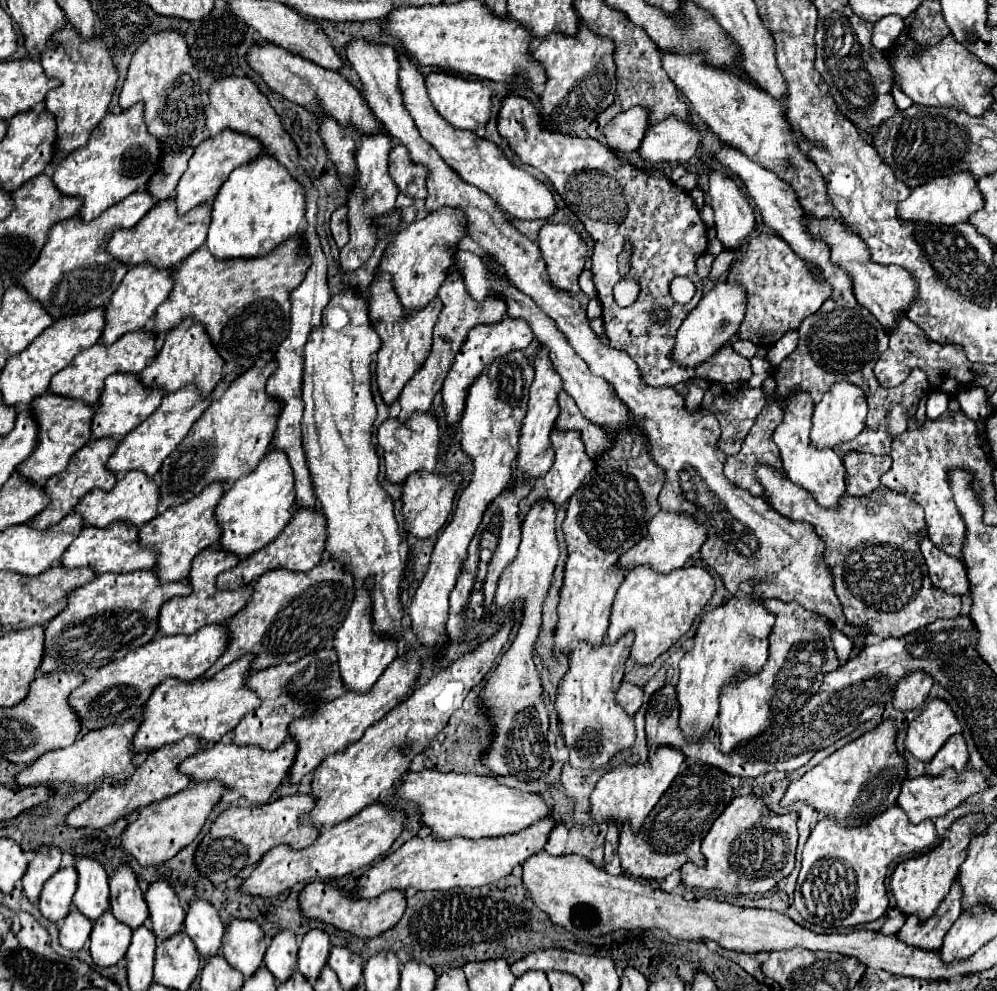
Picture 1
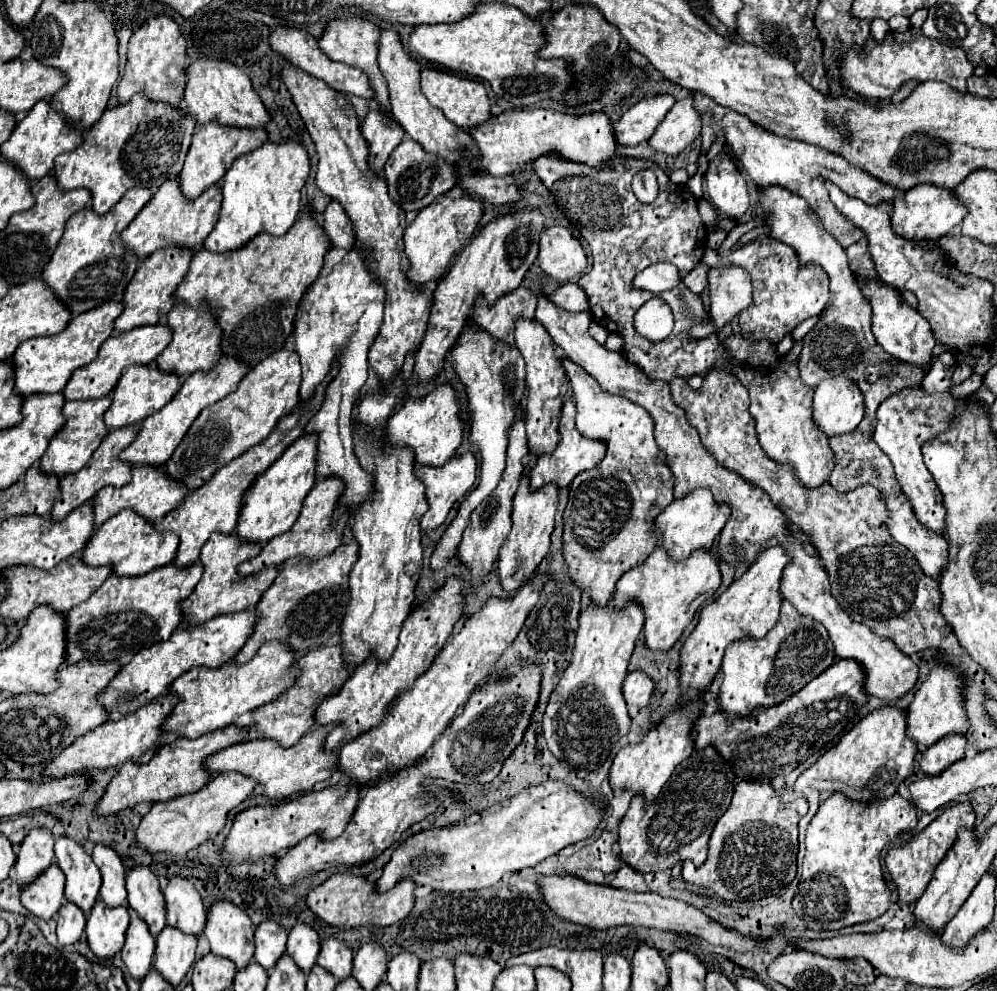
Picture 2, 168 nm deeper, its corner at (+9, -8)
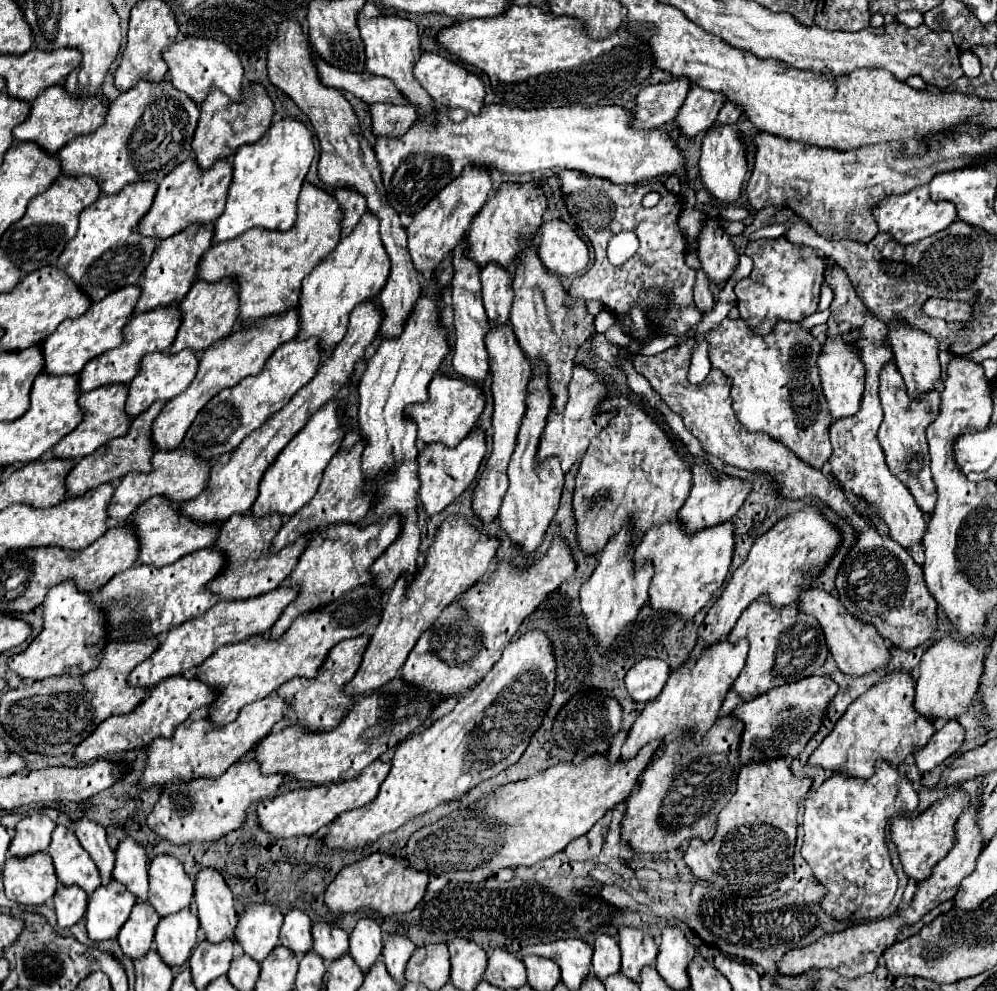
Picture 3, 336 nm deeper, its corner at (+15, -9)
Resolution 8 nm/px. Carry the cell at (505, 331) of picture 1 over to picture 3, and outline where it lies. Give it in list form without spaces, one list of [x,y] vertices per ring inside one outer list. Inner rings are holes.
[[[489,264],[489,268],[481,270],[483,306],[493,326],[505,326],[509,322],[513,300],[511,282],[511,274],[505,272],[505,268],[497,268],[497,264]]]

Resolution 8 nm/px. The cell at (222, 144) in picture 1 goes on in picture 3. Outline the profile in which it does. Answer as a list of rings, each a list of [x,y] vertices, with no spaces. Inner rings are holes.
[[[245,84],[243,88],[243,100],[231,102],[223,92],[213,90],[201,104],[201,116],[199,124],[191,142],[197,166],[203,170],[209,170],[217,160],[231,158],[239,146],[257,142],[271,126],[273,118],[273,102],[269,100],[265,88],[261,84]]]

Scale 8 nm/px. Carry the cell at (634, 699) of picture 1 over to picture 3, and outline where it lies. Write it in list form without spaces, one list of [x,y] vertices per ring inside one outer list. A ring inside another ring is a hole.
[[[657,658],[649,660],[649,662],[639,660],[625,674],[625,688],[635,702],[647,704],[661,694],[669,674],[671,674],[671,670],[663,660],[657,660]]]

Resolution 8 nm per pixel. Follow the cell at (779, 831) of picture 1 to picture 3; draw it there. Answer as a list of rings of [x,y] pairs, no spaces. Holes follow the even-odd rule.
[[[787,760],[743,766],[737,778],[737,792],[721,810],[715,836],[709,844],[693,840],[685,852],[691,874],[737,896],[769,896],[777,884],[793,872],[795,828],[799,798],[811,788],[809,778],[793,778]]]

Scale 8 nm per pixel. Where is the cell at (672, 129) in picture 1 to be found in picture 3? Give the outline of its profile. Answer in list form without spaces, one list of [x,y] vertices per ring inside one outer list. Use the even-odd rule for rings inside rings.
[[[691,88],[681,110],[677,112],[673,124],[677,126],[679,134],[685,138],[695,138],[701,132],[707,132],[709,126],[715,122],[717,112],[721,110],[725,96],[717,92],[709,92],[703,88]]]

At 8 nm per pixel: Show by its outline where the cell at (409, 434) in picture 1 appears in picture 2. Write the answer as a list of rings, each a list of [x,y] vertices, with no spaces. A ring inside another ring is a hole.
[[[439,385],[429,395],[421,399],[409,399],[387,423],[385,435],[397,447],[411,447],[415,451],[415,461],[421,465],[439,467],[447,463],[463,441],[465,421],[461,417],[463,407],[455,389],[451,385]]]

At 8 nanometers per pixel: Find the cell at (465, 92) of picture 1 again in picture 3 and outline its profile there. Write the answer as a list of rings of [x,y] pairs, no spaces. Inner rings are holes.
[[[423,54],[421,60],[415,64],[413,74],[417,82],[429,92],[429,96],[443,108],[453,110],[453,108],[463,108],[473,114],[479,114],[483,108],[483,98],[485,98],[485,88],[483,80],[475,76],[473,72],[467,72],[463,66],[439,56],[439,54]]]

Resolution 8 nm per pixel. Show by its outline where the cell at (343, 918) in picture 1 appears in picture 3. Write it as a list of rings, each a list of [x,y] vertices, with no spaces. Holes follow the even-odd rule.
[[[371,854],[361,862],[345,866],[341,872],[337,872],[329,888],[325,888],[325,906],[333,916],[355,912],[361,908],[375,910],[381,916],[411,912],[423,898],[427,880],[429,878],[425,874],[405,868],[405,860],[393,860],[391,856]]]

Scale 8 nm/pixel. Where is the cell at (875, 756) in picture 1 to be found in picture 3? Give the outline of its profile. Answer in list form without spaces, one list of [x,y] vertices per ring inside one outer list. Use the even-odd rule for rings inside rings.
[[[891,672],[871,690],[861,694],[835,724],[833,732],[811,754],[809,766],[819,766],[833,774],[869,780],[879,760],[901,766],[907,756],[915,754],[933,736],[933,724],[913,712],[913,678],[907,672]]]

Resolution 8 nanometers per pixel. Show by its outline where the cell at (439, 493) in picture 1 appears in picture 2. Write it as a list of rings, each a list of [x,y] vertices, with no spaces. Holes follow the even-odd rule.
[[[465,453],[459,457],[453,457],[449,463],[443,467],[415,467],[415,475],[425,483],[427,489],[427,501],[429,501],[429,511],[421,519],[421,529],[427,533],[431,529],[437,529],[445,519],[447,513],[451,511],[453,503],[463,499],[463,495],[473,487],[475,477],[477,477],[477,459],[473,453]]]

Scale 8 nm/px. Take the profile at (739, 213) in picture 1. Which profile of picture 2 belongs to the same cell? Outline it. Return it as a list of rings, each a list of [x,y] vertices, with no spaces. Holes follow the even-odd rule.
[[[719,153],[709,161],[705,181],[713,207],[723,217],[739,221],[749,207],[749,189],[727,153]]]

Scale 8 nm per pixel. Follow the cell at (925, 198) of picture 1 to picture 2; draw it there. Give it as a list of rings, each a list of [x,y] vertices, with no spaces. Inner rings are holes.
[[[923,183],[919,187],[911,187],[901,197],[893,199],[893,213],[891,213],[891,227],[895,235],[909,239],[909,241],[923,241],[923,239],[939,239],[949,235],[955,225],[963,221],[967,215],[967,207],[945,187],[931,187],[931,183]]]

